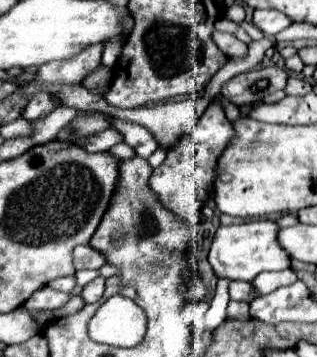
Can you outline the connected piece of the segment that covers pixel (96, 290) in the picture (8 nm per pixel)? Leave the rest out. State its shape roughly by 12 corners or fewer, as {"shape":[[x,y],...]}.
{"shape":[[96,277],[82,289],[84,303],[100,301],[104,277]]}

